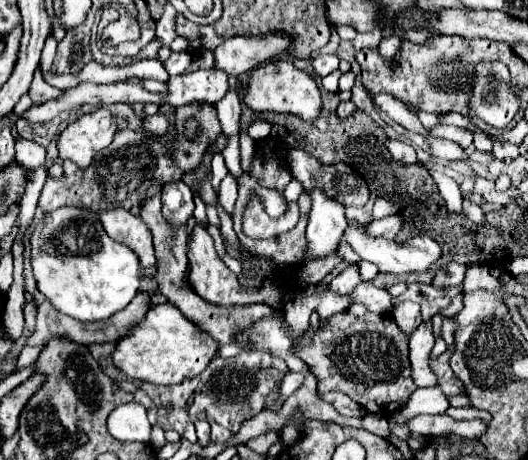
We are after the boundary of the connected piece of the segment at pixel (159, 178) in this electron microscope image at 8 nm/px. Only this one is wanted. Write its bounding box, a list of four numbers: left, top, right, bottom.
[38,104,220,214]

